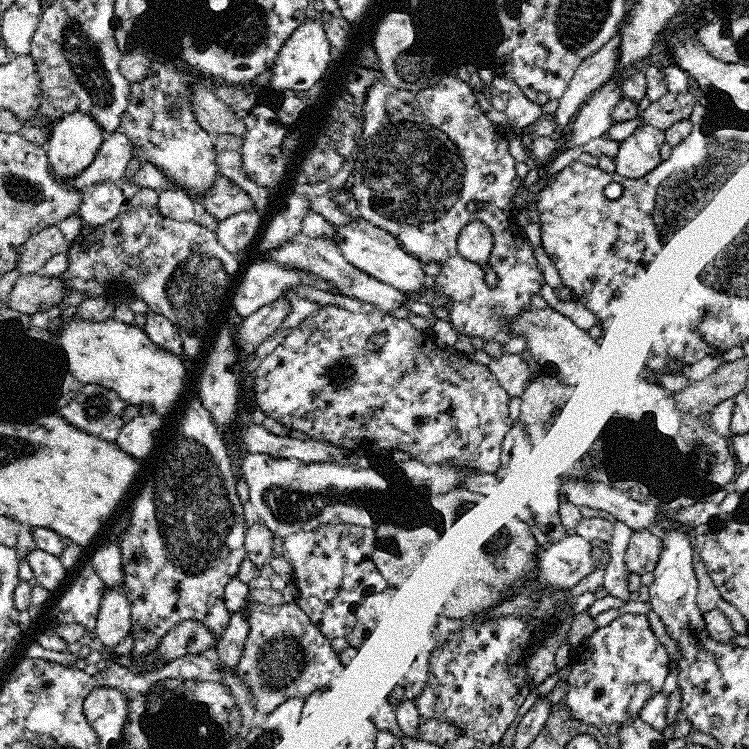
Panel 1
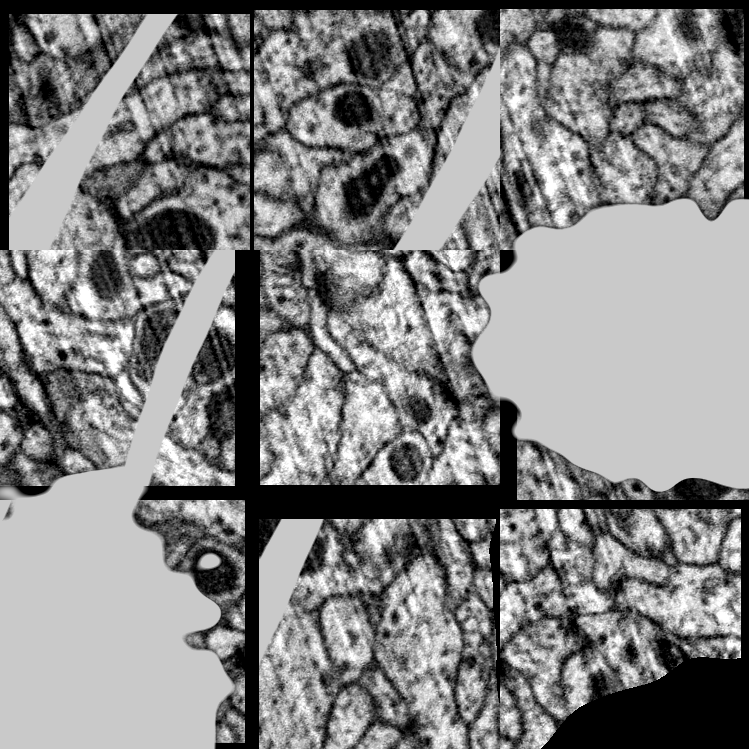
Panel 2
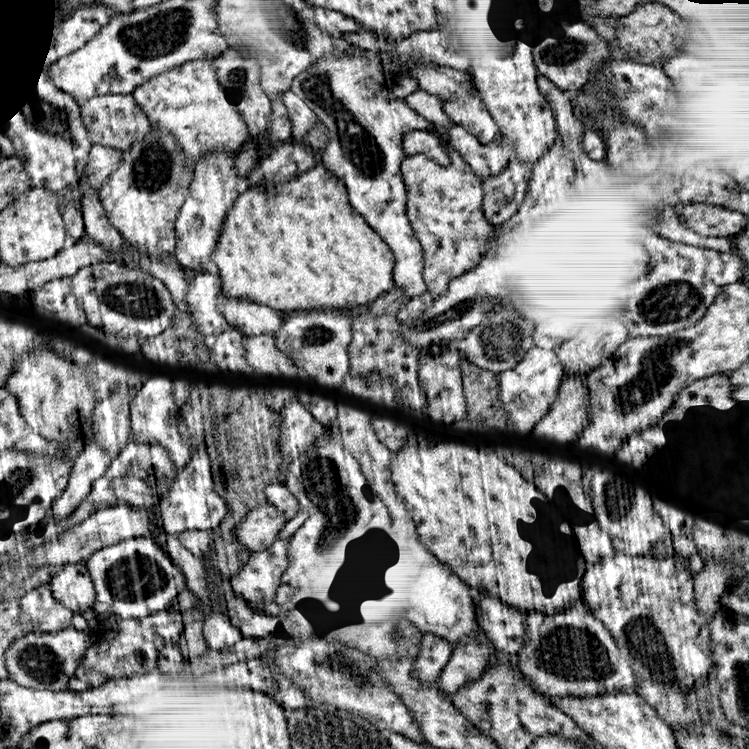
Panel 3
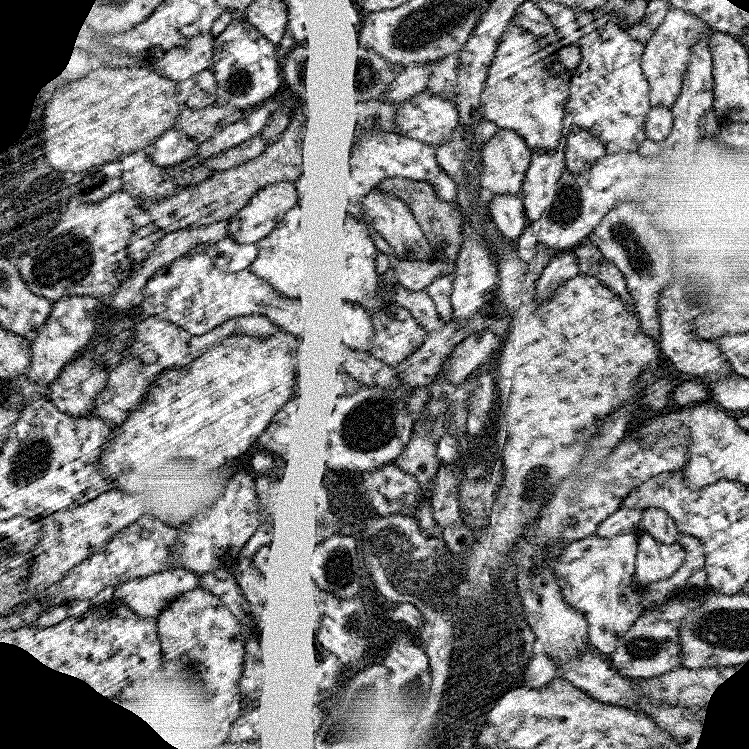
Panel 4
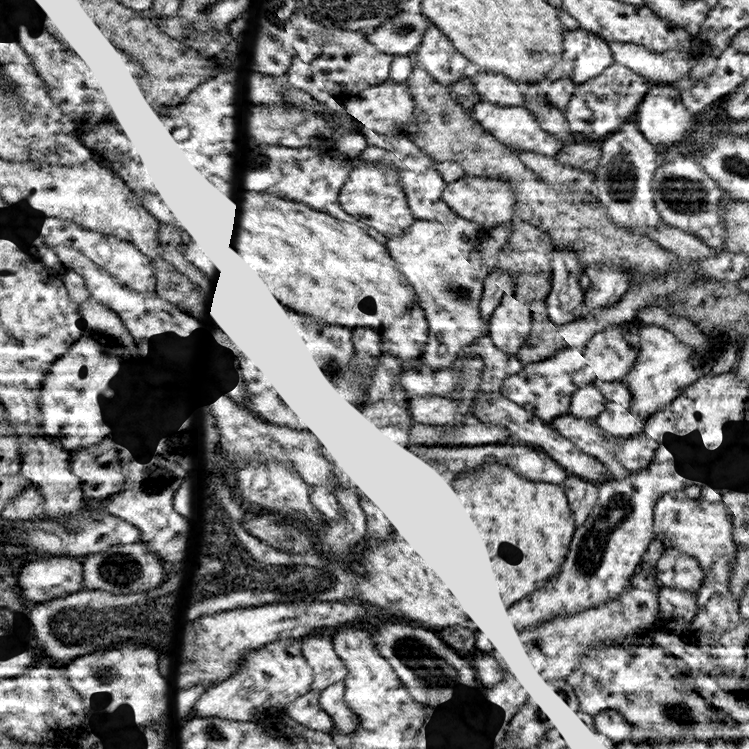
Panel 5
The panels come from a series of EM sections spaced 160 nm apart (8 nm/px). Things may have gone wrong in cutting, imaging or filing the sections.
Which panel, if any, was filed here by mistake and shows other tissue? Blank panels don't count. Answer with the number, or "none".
1

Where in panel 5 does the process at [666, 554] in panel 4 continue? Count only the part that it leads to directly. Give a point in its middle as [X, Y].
[306, 711]

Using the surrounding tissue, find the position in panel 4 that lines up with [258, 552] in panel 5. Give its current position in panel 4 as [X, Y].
[478, 550]

